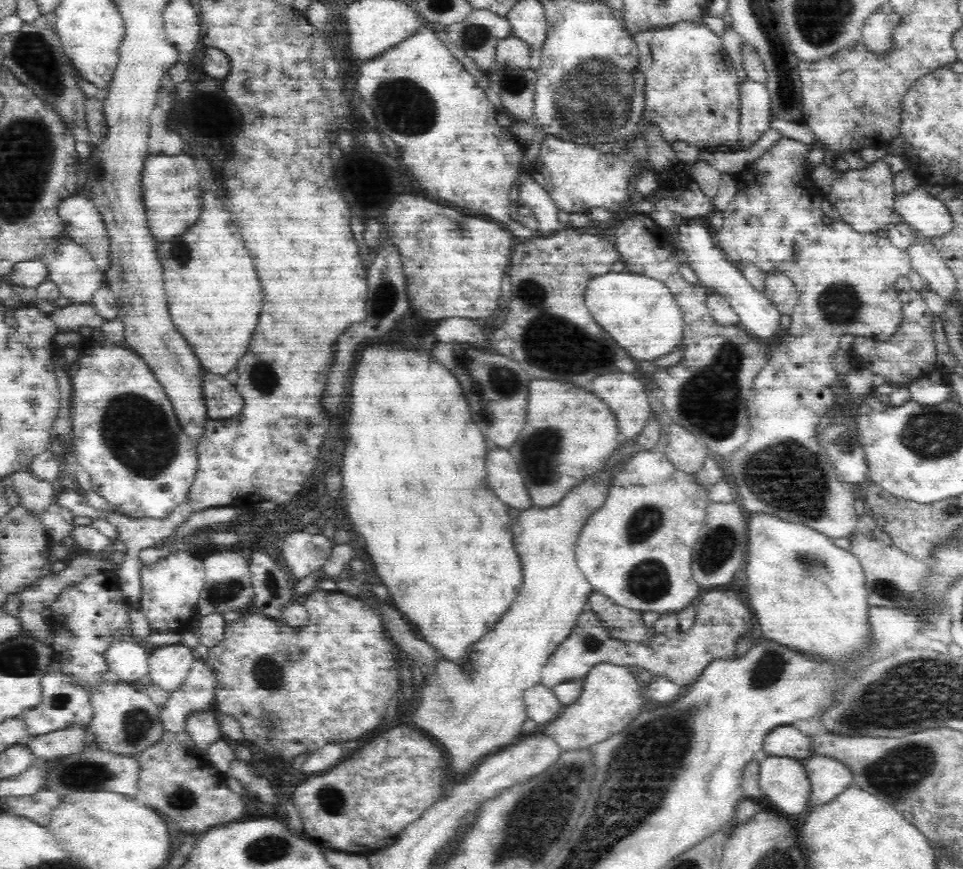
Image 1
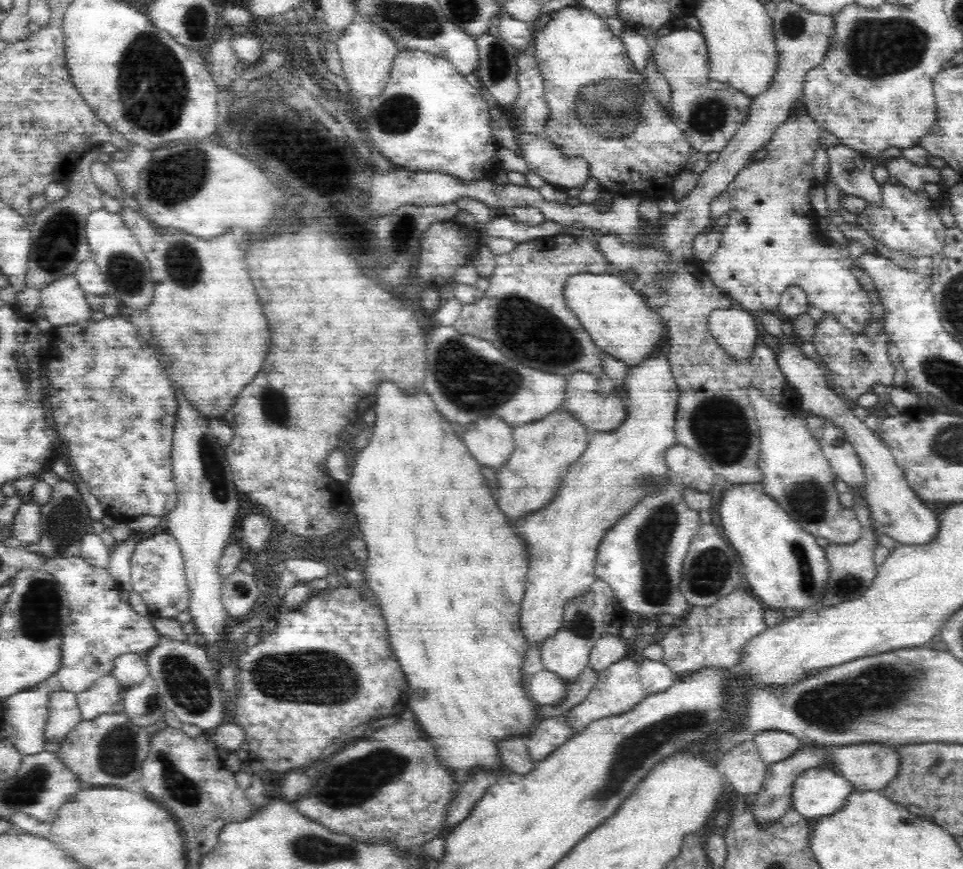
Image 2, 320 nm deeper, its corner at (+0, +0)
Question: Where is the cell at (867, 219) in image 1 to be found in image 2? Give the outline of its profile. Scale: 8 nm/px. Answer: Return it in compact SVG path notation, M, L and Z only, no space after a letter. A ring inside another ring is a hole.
M896 181L882 183L880 190L882 204L876 206L868 201L868 210L852 216L853 221L888 247L920 248L920 255L930 257L939 252L943 246L941 241L945 228L937 213L940 203L926 203L926 199L912 194L910 189Z

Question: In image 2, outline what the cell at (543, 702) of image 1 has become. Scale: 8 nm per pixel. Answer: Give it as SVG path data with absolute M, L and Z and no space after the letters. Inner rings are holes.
M538 670L529 677L529 698L534 704L557 704L565 695L566 682L549 670Z

